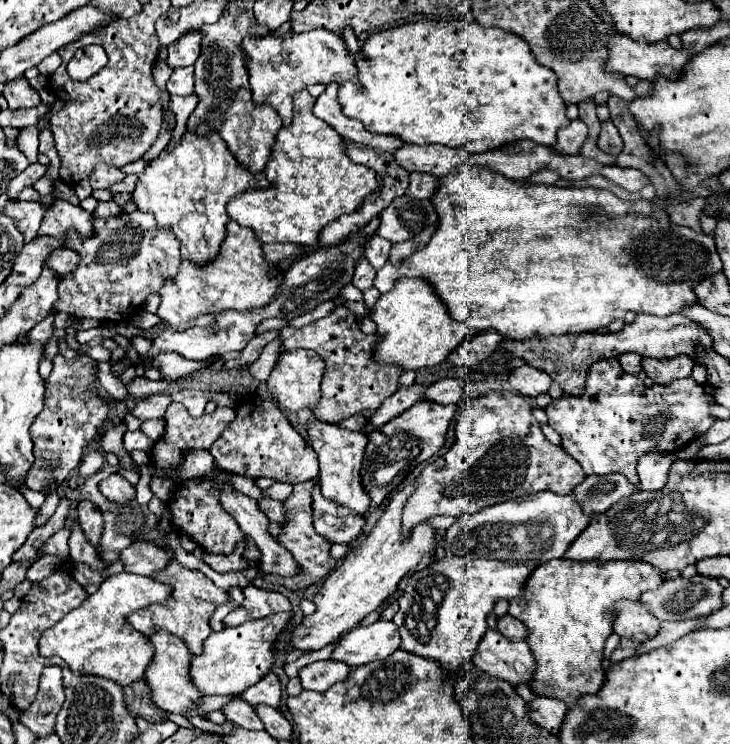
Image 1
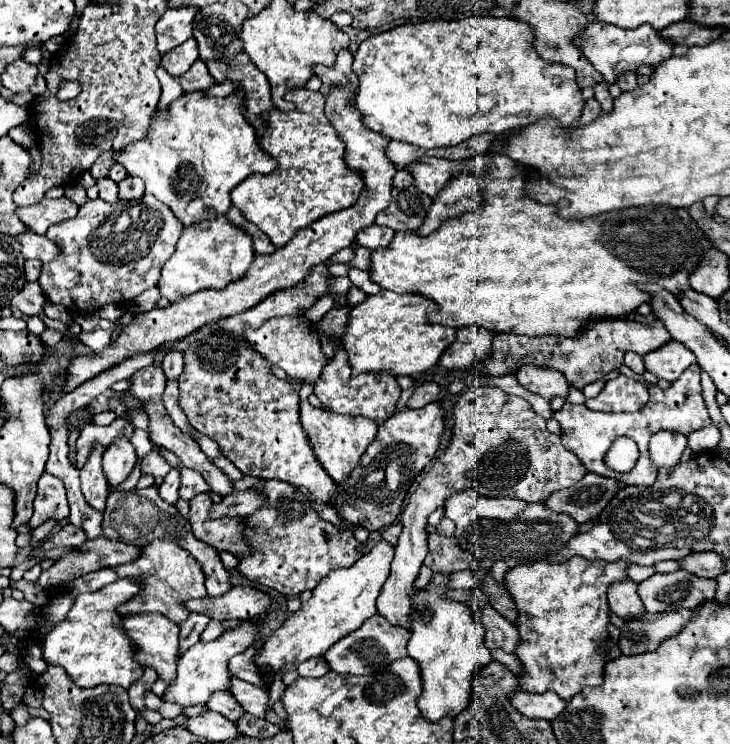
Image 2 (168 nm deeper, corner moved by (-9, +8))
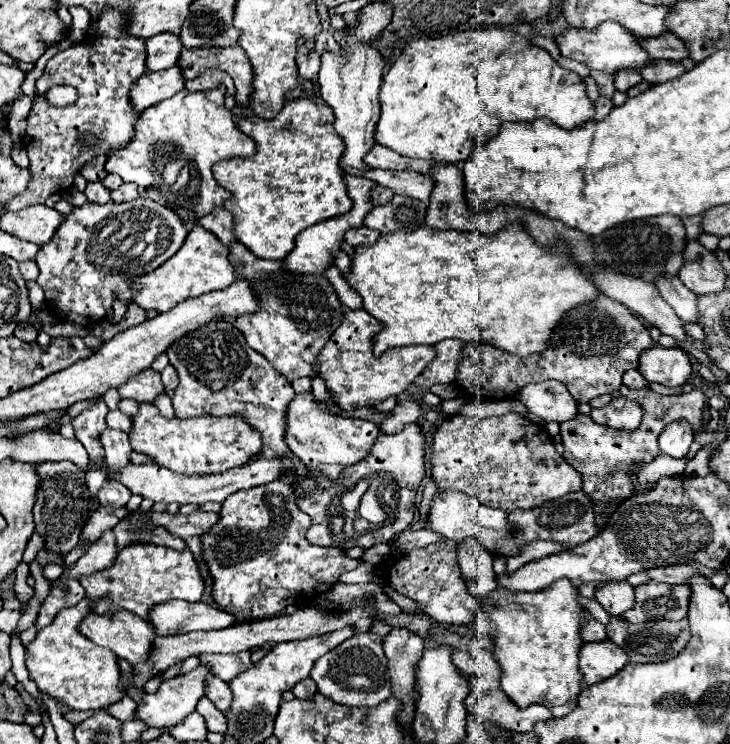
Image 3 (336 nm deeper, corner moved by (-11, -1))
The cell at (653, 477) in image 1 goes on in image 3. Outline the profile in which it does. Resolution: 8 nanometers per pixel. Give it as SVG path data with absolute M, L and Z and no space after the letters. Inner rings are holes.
M676 420L676 424L668 424L664 432L658 438L660 450L666 452L672 458L684 458L688 454L688 448L694 440L692 428L688 428L688 422Z

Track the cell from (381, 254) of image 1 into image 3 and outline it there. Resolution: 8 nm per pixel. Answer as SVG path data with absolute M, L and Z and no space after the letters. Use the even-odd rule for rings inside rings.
M360 226L360 228L350 228L344 236L344 240L350 244L350 246L362 246L362 244L374 244L374 240L380 236L380 232L376 230L370 230L366 226Z

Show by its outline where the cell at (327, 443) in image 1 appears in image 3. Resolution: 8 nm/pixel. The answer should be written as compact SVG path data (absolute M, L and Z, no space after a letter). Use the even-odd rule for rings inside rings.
M312 392L296 394L294 400L288 404L284 442L288 444L290 452L296 454L308 468L320 470L330 480L336 480L346 466L352 466L356 460L362 460L376 442L378 434L380 430L374 422L348 416L334 416L320 410Z

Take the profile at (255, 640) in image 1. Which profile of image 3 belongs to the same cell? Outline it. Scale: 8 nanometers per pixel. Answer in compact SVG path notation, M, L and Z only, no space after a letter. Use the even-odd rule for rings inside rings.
M198 666L196 670L192 670L186 676L176 676L172 680L164 680L154 694L144 692L142 700L138 702L138 706L134 710L134 720L144 722L146 728L170 728L172 724L178 724L180 720L184 720L184 716L188 716L196 710L198 700L204 696L206 674L210 674L210 670L204 666Z

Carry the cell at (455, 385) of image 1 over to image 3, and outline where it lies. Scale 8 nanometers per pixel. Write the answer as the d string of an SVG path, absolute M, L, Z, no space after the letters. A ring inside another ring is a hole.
M404 400L400 404L396 404L396 408L388 414L388 418L384 418L380 422L380 432L382 434L396 434L400 432L406 424L412 424L418 420L418 416L422 414L422 408L418 402L414 400Z

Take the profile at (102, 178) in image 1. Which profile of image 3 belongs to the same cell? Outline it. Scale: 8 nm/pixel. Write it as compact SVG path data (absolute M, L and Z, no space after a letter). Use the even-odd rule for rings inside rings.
M96 156L96 160L90 160L88 164L84 164L84 168L80 168L80 174L88 180L88 182L100 182L106 176L104 170L104 156Z

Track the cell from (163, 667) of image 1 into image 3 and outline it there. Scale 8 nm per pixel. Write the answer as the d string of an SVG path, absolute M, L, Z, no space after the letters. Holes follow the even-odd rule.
M116 610L112 614L94 614L94 612L90 612L80 622L78 628L80 628L80 634L84 634L96 646L110 648L118 658L124 658L130 664L144 662L150 656L152 640L156 638L156 634L152 632L152 624L148 620L140 620L140 616L132 616L132 612L126 612L126 610Z

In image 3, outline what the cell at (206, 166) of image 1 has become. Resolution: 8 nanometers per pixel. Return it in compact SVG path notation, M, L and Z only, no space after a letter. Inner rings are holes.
M216 88L208 92L180 90L172 98L162 100L140 112L132 144L108 152L104 168L106 172L118 174L124 182L136 184L140 198L150 198L154 202L160 202L162 206L174 210L182 220L188 220L190 214L196 214L196 218L206 216L212 208L222 206L224 200L230 198L230 192L226 192L216 184L212 176L212 164L222 158L252 156L254 152L256 152L254 140L236 128L232 112L226 110L224 106L224 90ZM168 148L172 148L172 156L178 154L186 156L186 168L184 174L180 174L180 178L184 176L182 188L178 188L180 182L166 186L158 172L160 168L154 162L152 150L168 150Z

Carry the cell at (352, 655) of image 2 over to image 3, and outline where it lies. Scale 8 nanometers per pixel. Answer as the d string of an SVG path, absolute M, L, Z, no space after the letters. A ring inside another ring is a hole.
M354 634L338 648L324 654L312 668L310 678L318 684L318 692L342 706L376 706L392 696L382 638L376 634Z

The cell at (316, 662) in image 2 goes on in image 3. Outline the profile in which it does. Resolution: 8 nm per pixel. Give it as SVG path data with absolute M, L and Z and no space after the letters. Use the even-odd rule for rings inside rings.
M306 678L306 680L298 682L298 684L294 686L292 694L294 694L294 698L298 698L298 700L312 700L312 696L316 694L316 684L314 684L314 680L312 680L312 678Z

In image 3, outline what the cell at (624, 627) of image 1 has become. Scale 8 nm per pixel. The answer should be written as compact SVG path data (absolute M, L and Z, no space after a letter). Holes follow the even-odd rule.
M624 580L624 582L608 582L608 584L598 584L594 600L602 604L602 608L608 614L622 616L626 610L634 606L634 588Z

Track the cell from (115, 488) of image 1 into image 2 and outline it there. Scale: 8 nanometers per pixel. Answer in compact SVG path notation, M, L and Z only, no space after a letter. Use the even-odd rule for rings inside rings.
M120 435L118 439L112 441L112 445L104 451L104 457L102 457L104 473L106 473L106 479L108 479L110 487L122 485L128 479L136 459L138 459L136 451L134 451L134 447L128 439L124 439Z

